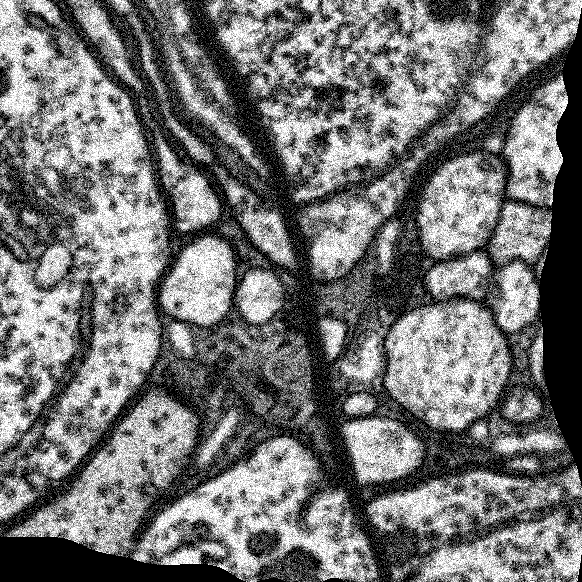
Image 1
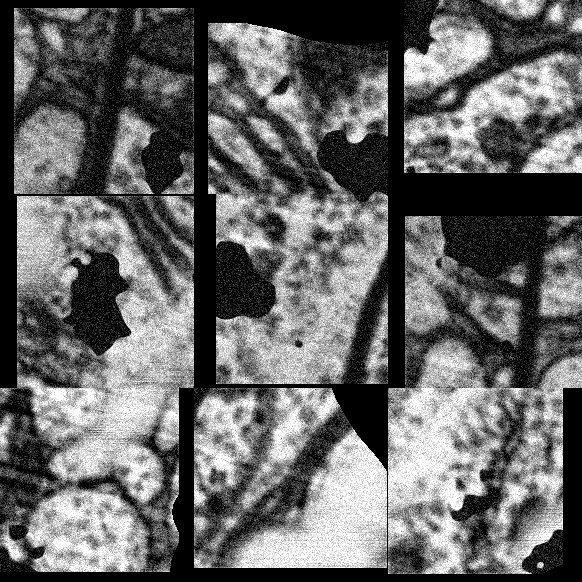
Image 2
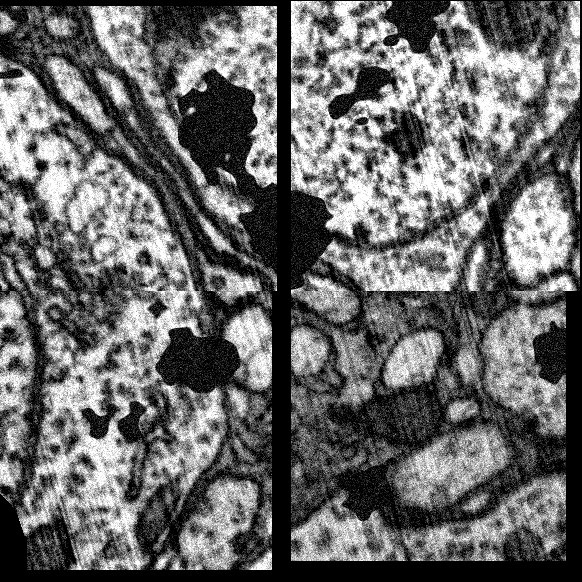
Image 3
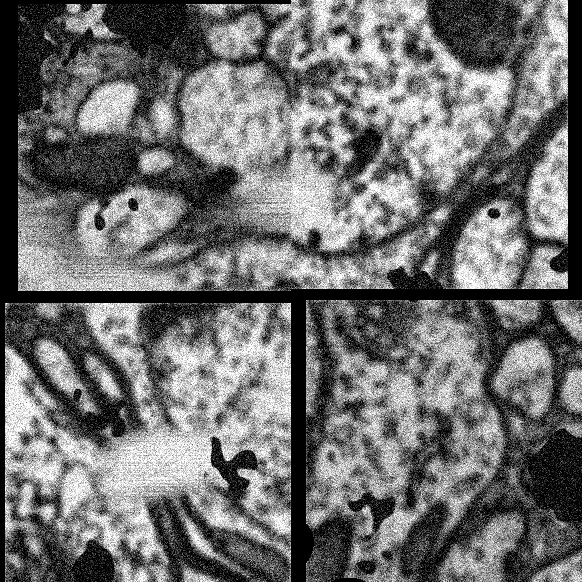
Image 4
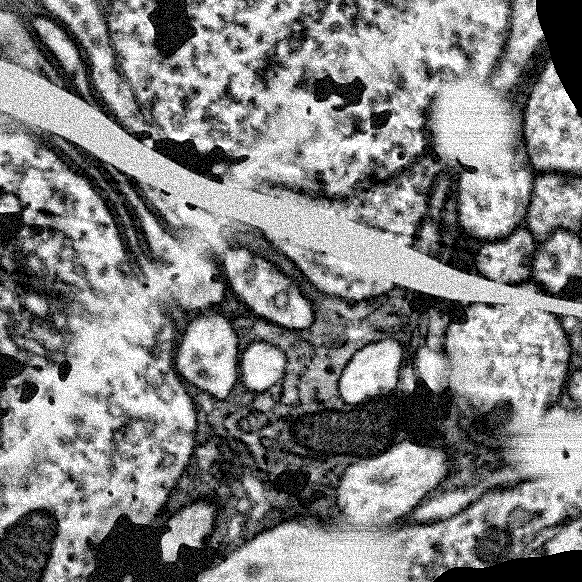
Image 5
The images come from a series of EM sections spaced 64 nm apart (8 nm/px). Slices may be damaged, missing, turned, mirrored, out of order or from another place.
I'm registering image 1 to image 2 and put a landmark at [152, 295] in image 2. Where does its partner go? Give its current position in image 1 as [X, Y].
[138, 185]

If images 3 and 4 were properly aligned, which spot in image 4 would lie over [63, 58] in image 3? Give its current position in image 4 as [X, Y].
[60, 346]

